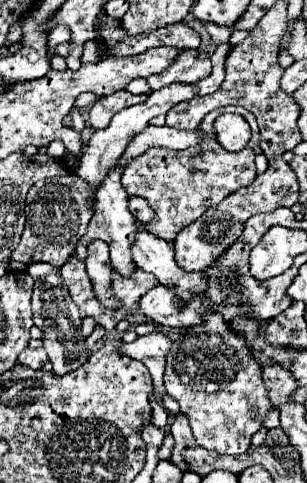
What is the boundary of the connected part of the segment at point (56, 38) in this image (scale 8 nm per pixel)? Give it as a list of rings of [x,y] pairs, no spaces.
[[[59,24],[48,33],[48,56],[51,57],[55,47],[63,42],[69,41],[71,31],[69,27]]]

